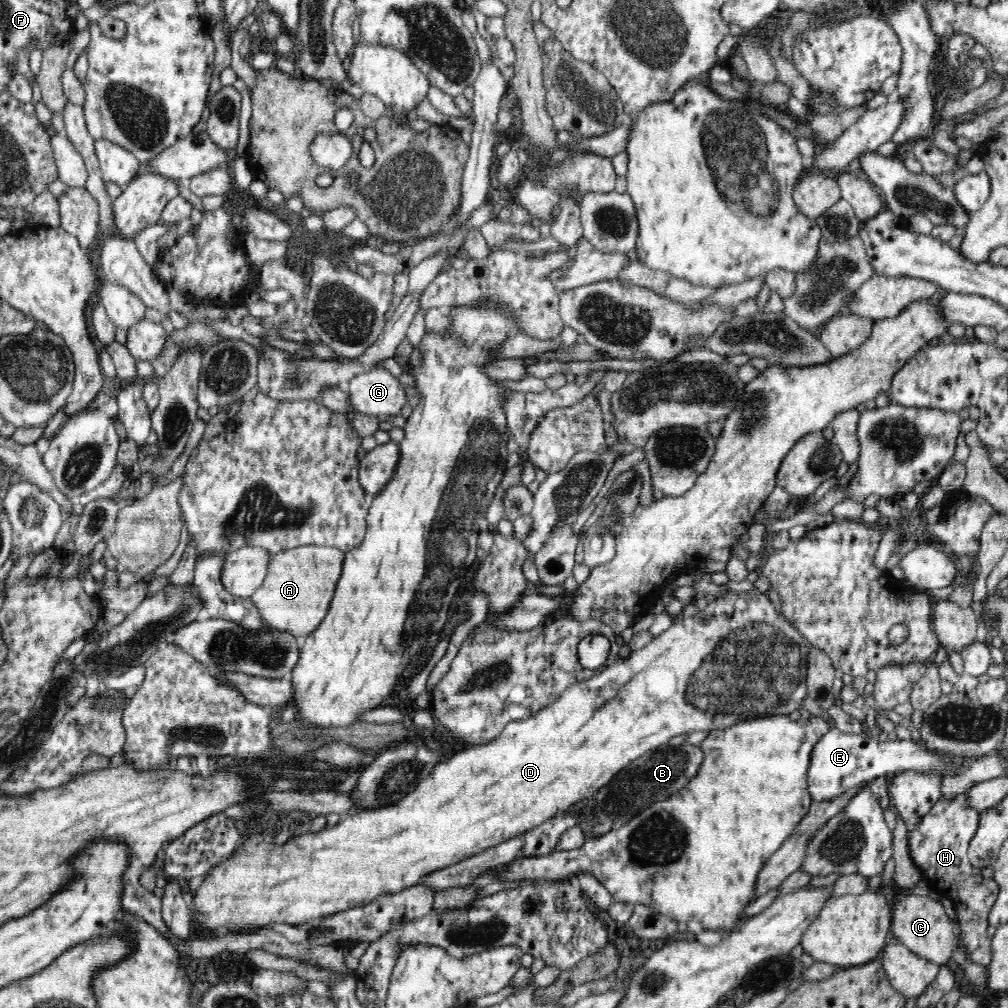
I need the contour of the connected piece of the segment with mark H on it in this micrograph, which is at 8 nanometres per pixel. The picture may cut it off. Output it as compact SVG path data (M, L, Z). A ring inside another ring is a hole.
M967 792L947 802L943 796L920 818L920 826L907 832L908 855L919 869L921 878L928 883L936 897L945 895L952 899L958 913L961 939L967 954L976 965L988 967L991 964L991 938L987 934L989 913L999 894L999 886L993 879L984 879L967 855L967 848L979 825L979 814L967 804Z

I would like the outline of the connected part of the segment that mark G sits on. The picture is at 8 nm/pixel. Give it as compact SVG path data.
M384 368L356 375L345 387L354 412L365 415L398 415L411 394Z

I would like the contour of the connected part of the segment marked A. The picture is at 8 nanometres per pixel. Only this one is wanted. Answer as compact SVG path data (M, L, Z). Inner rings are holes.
M318 545L297 546L275 554L270 560L262 586L251 596L263 622L296 638L316 630L326 616L334 596L343 571L345 554L346 552L339 549Z

